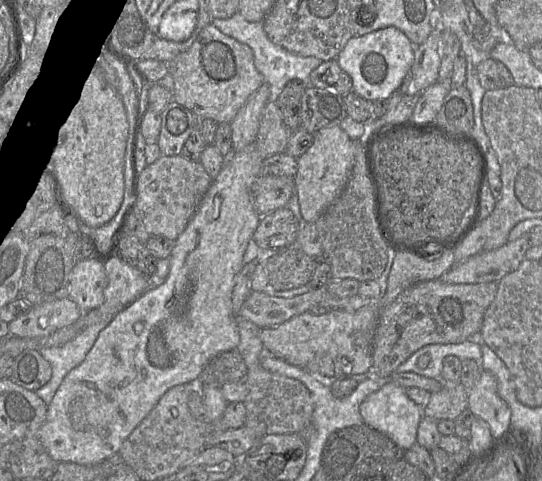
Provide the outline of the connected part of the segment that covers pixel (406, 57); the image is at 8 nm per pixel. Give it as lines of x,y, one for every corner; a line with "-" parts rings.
388,26
362,36
353,36
336,58
352,80
352,91
376,101
389,99
409,75
414,62
414,44
398,28

